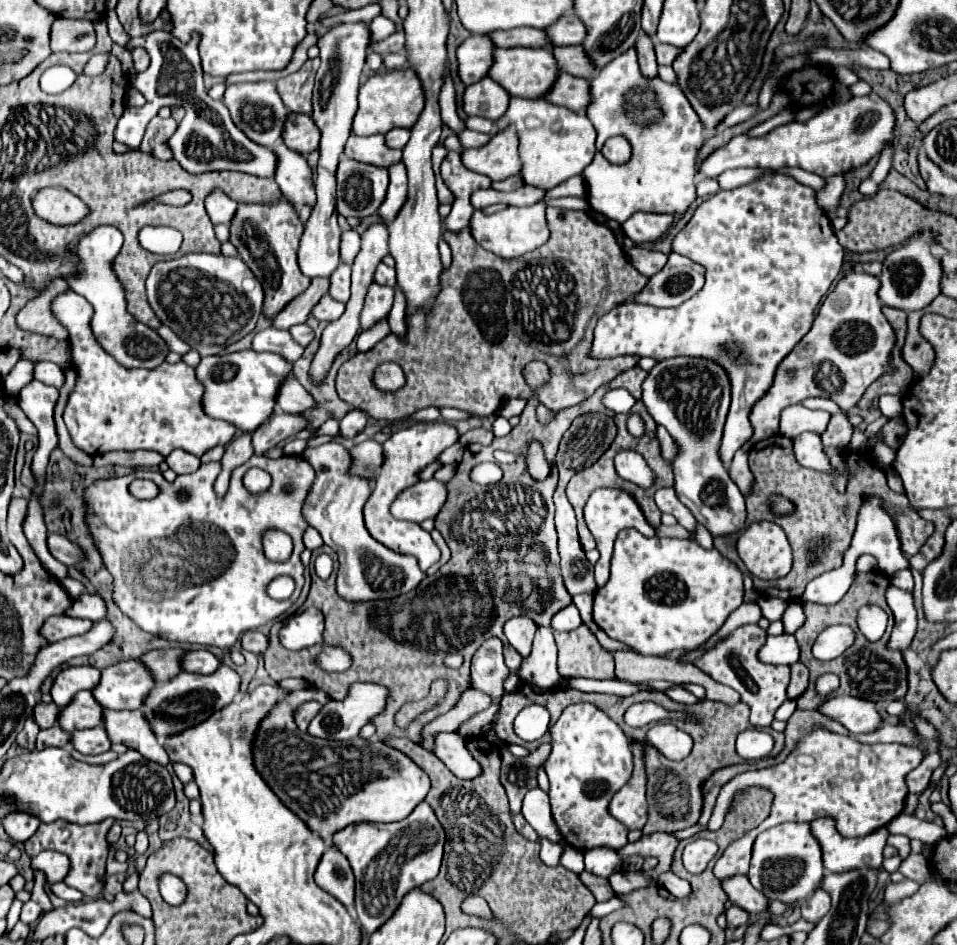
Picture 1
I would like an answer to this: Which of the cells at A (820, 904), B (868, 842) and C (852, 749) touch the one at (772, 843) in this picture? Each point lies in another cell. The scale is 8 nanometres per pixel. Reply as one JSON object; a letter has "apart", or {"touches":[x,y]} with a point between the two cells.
{"A":{"touches":[811,895]},"B":{"touches":[819,844]},"C":{"touches":[766,830]}}

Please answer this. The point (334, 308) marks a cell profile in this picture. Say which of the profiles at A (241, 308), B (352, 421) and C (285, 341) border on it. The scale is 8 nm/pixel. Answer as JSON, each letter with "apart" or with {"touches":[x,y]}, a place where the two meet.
{"A":"apart","B":"apart","C":"apart"}

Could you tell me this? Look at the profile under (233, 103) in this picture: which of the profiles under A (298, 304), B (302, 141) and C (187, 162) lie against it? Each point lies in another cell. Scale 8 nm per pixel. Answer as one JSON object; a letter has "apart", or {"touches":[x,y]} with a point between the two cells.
{"A":"apart","B":{"touches":[283,126]},"C":{"touches":[240,130]}}

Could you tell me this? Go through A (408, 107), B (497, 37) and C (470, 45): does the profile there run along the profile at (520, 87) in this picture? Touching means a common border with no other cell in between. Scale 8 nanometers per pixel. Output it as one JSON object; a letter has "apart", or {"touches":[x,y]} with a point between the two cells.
{"A":"apart","B":{"touches":[520,46]},"C":{"touches":[492,61]}}

